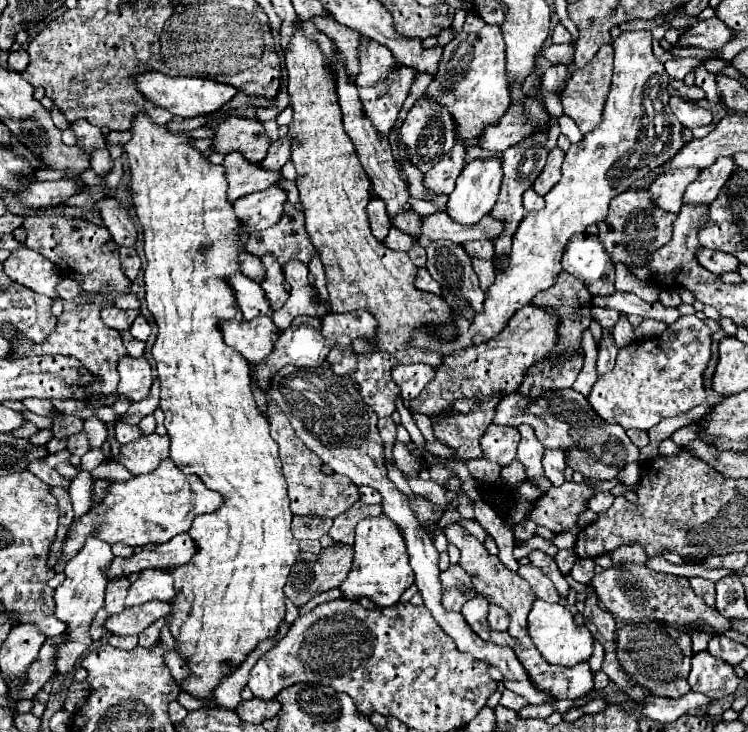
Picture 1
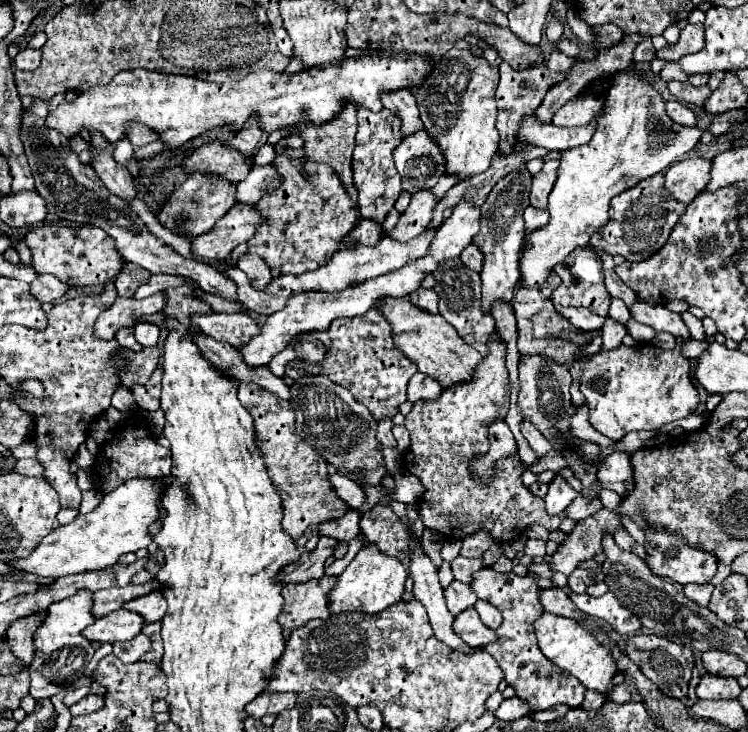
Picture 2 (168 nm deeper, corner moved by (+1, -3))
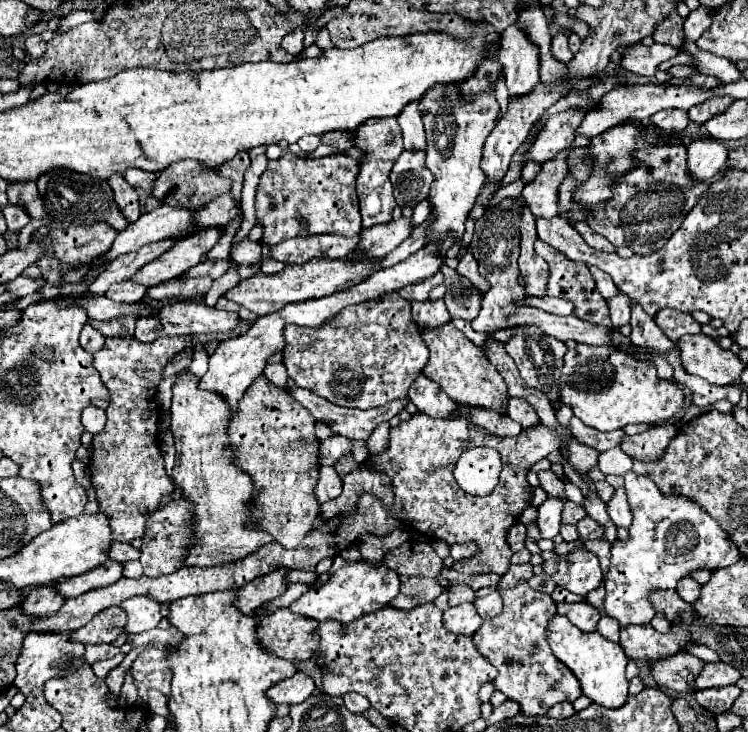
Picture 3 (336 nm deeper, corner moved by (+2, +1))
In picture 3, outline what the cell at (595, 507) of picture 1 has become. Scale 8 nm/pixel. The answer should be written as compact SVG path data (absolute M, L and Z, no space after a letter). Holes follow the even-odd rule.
M566 500L562 511L562 523L572 523L572 525L576 525L576 523L586 515L582 506L570 500Z

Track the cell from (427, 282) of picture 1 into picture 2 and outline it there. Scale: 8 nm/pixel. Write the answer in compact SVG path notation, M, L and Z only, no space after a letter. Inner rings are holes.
M417 289L415 293L411 293L409 295L409 301L417 307L417 309L423 309L423 311L427 311L427 313L439 313L437 311L437 301L439 301L439 297L437 297L437 293L435 291L431 291L431 289Z

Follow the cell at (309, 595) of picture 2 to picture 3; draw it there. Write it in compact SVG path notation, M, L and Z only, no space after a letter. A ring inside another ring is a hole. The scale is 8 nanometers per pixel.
M280 607L262 619L258 637L262 639L260 643L276 655L290 661L306 661L318 647L318 639L312 639L318 625L320 623L316 619L308 619Z

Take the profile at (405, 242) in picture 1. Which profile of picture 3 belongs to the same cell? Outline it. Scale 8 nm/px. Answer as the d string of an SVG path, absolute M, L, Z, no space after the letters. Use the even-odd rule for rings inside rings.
M364 255L350 259L342 257L342 259L314 259L308 261L304 265L286 265L284 271L274 273L274 275L266 275L266 273L256 273L250 279L240 281L236 287L232 287L230 291L226 291L224 295L230 301L236 301L240 305L244 305L246 309L250 309L254 315L266 315L272 311L280 311L286 303L296 303L296 301L306 301L306 299L318 299L318 297L326 297L336 293L340 287L344 285L356 285L360 281L364 281L366 277L370 277L372 273L376 273L378 269L382 269L382 257L378 259L368 259Z

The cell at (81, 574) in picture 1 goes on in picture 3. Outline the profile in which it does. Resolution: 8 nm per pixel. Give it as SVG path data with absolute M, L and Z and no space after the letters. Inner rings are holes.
M62 631L62 633L28 633L24 637L24 647L16 663L18 675L14 679L14 685L24 695L28 695L34 689L42 689L48 679L66 677L66 675L76 673L86 663L84 645L70 641L70 635L72 635L70 631Z

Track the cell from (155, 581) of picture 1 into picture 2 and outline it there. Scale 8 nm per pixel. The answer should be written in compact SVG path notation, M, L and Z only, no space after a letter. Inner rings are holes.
M153 591L149 595L143 595L143 597L137 597L133 601L127 601L123 605L123 609L139 613L143 617L145 625L149 625L149 623L155 623L155 621L163 621L165 609L167 609L167 601L161 595L161 591Z

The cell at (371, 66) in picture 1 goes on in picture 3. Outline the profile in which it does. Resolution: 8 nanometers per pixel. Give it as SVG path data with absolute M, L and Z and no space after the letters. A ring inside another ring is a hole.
M410 101L398 115L398 123L404 133L404 149L424 149L424 125L418 111L418 101Z

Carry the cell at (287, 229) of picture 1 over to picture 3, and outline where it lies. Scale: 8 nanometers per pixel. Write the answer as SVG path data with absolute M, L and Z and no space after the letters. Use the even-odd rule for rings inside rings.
M286 153L270 161L256 189L256 223L264 229L260 245L274 247L284 239L316 233L358 235L362 231L362 219L354 189L356 173L356 159L340 153L320 159ZM302 221L306 221L306 225Z

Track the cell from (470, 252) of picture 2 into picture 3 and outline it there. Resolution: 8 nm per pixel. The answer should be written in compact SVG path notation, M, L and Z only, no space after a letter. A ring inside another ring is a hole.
M464 251L464 255L462 255L462 259L460 259L460 263L458 263L456 269L458 269L460 275L468 277L476 287L480 287L482 293L488 291L488 281L484 281L484 277L480 277L478 263L476 263L476 259L474 259L474 255L470 251Z

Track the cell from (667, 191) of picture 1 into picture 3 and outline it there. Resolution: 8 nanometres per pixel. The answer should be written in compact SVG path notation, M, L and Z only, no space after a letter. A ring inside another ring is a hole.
M696 139L688 145L688 175L692 181L708 181L726 163L728 149L716 139Z

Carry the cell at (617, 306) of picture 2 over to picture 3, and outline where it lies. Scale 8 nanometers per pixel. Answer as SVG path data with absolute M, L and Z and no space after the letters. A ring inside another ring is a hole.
M590 267L590 271L592 271L592 275L594 275L596 289L598 289L606 299L612 299L612 297L616 297L616 293L620 293L620 289L614 285L614 281L612 281L604 271L594 269L594 267Z

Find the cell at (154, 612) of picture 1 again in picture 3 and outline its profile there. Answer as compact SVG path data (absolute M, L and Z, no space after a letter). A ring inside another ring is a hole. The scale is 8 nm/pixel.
M108 607L100 611L90 623L72 633L72 641L78 643L114 643L124 633L126 613L122 607Z

